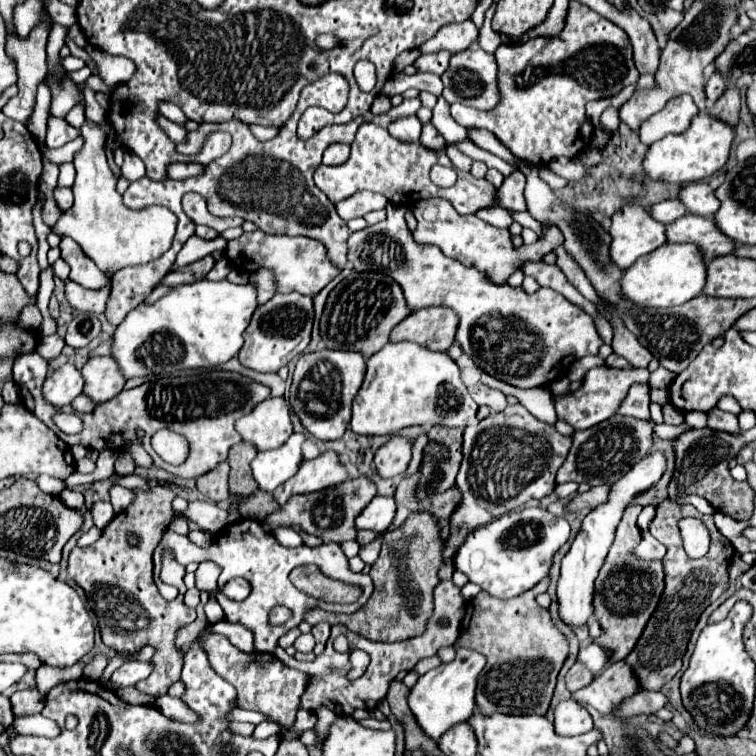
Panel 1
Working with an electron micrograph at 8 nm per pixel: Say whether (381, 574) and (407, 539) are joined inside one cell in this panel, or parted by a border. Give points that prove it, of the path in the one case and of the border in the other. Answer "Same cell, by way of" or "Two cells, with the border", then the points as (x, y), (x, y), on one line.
Same cell, by way of (393, 557)

